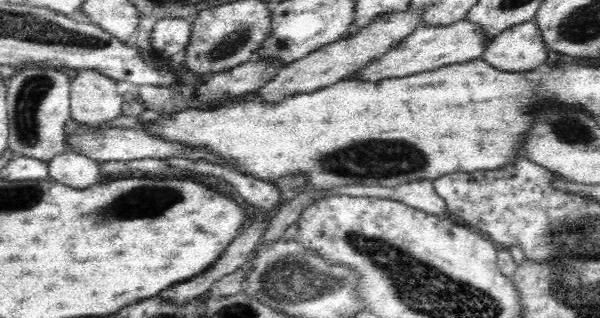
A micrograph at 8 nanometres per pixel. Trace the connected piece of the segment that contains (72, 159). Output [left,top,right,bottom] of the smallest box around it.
[47,150,102,189]

